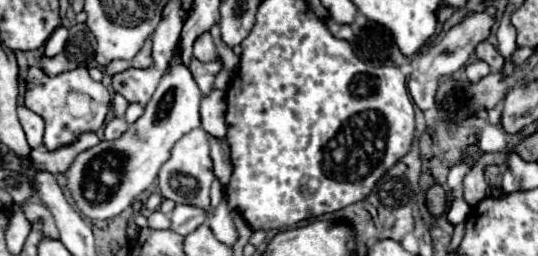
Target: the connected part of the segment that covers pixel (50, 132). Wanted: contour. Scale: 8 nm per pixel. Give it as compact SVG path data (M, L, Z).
M36 68L36 72L30 72L26 80L24 106L44 118L46 150L58 150L74 142L78 134L96 132L104 126L104 118L110 110L110 94L102 82L94 82L88 76L86 68L76 68L70 72L62 72L58 76L48 76L40 68Z

